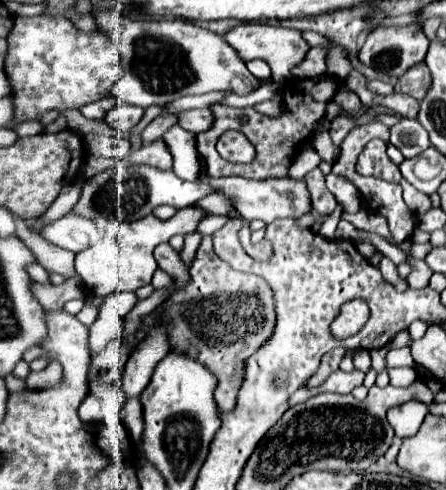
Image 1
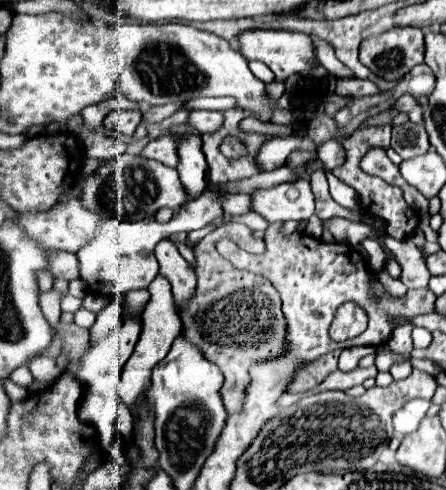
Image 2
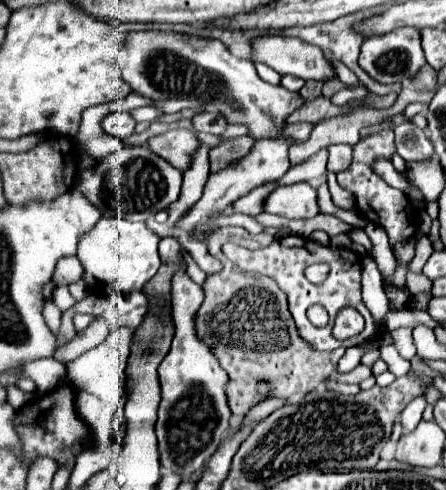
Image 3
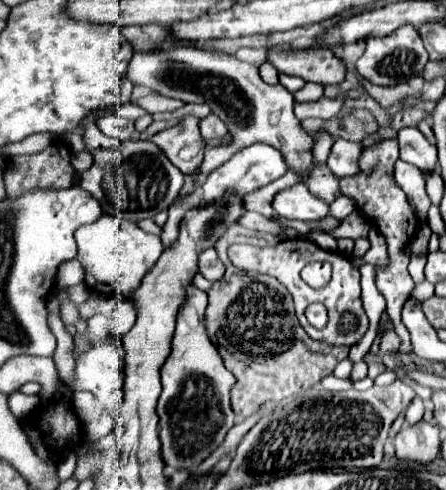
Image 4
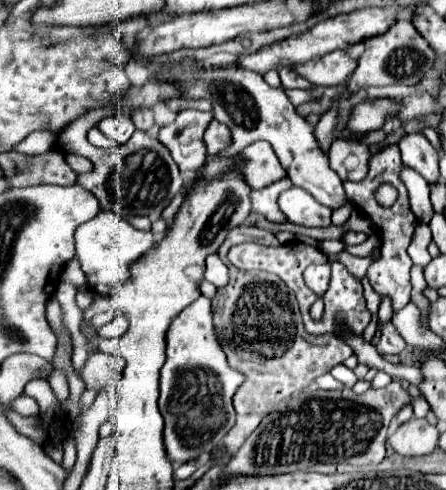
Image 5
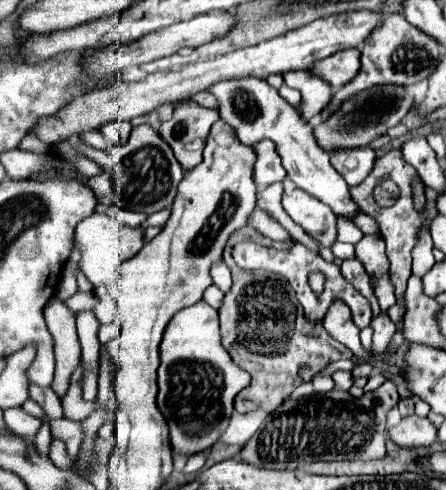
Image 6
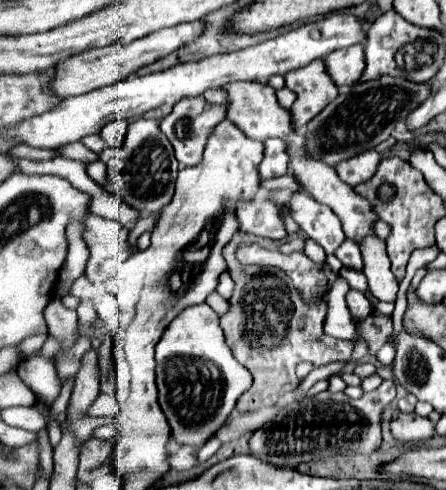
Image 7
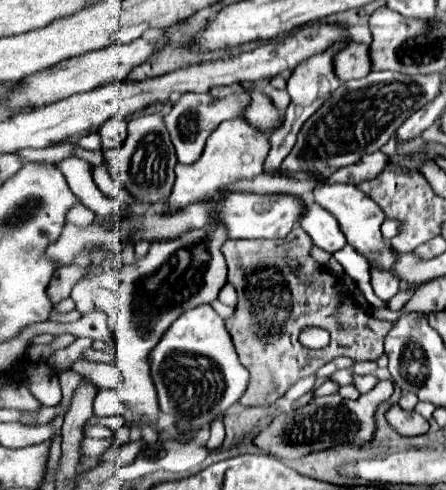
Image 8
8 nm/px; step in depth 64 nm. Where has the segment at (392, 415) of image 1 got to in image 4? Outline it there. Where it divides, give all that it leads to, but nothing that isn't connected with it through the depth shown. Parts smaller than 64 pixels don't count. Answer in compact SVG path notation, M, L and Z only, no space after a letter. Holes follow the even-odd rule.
M416 396L416 398L410 402L408 410L406 410L406 426L412 426L414 422L420 422L420 420L422 420L422 414L424 414L424 402Z

